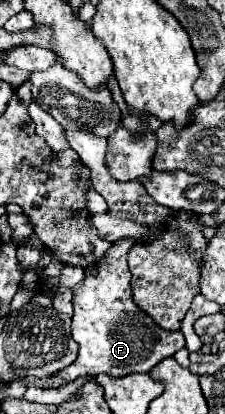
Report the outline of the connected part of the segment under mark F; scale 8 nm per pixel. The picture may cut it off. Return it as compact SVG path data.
M131 239L115 241L99 263L97 279L85 279L85 285L75 291L73 339L79 343L79 357L75 359L75 363L59 371L53 379L25 379L27 385L59 387L81 375L97 377L99 373L109 373L111 377L121 377L125 373L149 371L159 361L185 347L185 337L181 331L163 331L153 319L149 319L147 313L137 309L137 305L133 303L127 269L127 251L131 243Z

